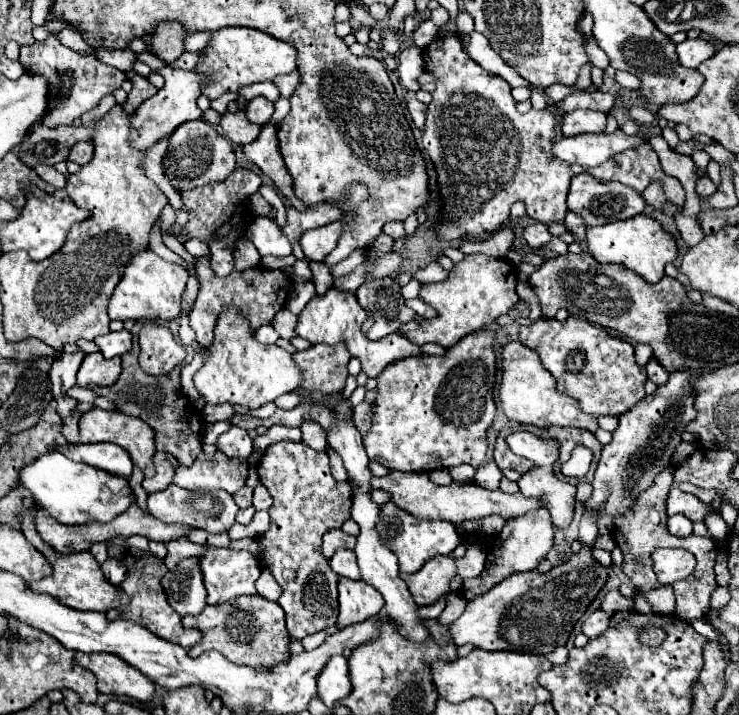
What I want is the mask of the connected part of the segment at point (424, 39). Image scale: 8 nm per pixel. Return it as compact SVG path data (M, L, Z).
M423 20L415 32L411 34L411 42L417 46L417 48L425 48L429 46L429 42L433 42L433 38L437 36L437 26L431 22L431 20Z

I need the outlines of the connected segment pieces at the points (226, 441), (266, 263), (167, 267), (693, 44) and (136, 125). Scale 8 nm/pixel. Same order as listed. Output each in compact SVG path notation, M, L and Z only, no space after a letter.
M231 426L227 432L223 432L217 438L217 450L221 450L225 456L229 458L249 458L249 454L253 452L253 444L249 434L243 428Z
M291 255L286 258L277 258L274 256L265 256L261 258L261 264L265 268L269 268L271 270L282 269L283 267L290 266L290 265L292 266L295 261L296 258L294 257L294 255Z
M151 250L135 254L109 300L109 318L111 320L127 320L127 318L131 320L141 320L141 318L173 320L177 318L181 294L185 290L187 278L189 278L189 272L181 264L165 262Z
M687 38L685 42L677 44L679 62L687 68L697 68L707 58L713 58L717 52L715 42L703 40L703 38Z
M165 66L163 70L159 70L165 78L165 86L151 96L149 100L145 100L135 114L131 116L131 136L129 136L129 144L133 146L133 150L147 150L153 144L157 144L159 140L167 138L169 134L173 134L173 130L189 120L197 120L201 116L201 110L197 108L195 100L201 96L201 86L199 86L199 74L195 74L195 70L185 72L185 70L171 70L169 66Z

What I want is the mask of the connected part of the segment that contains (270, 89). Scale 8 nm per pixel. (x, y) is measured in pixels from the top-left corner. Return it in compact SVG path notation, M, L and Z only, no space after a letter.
M265 81L261 83L255 83L250 86L245 86L238 92L247 101L257 96L263 96L268 100L271 100L271 102L275 102L280 97L280 93L277 87L271 81Z

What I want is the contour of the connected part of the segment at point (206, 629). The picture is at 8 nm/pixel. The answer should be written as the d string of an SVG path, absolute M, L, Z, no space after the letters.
M239 596L225 604L205 606L197 616L183 616L185 628L197 628L203 632L199 642L201 652L217 650L233 664L245 666L273 666L289 658L289 634L285 628L285 612L277 602L265 600L263 596Z

